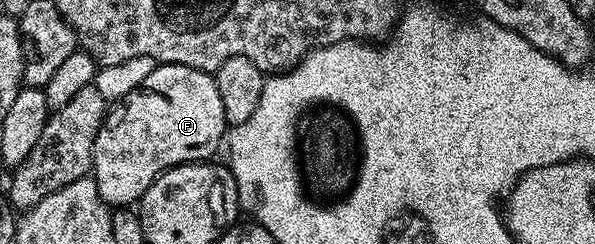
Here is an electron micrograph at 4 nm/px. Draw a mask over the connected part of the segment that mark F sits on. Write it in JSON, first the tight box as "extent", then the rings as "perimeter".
{"extent":[90,63,226,208],"perimeter":[[[162,63],[154,69],[154,73],[150,73],[150,77],[146,77],[146,81],[142,81],[142,85],[138,85],[138,89],[134,89],[134,93],[130,93],[125,99],[113,102],[107,108],[104,116],[104,124],[98,129],[98,137],[94,141],[94,157],[92,158],[90,175],[91,178],[96,180],[98,193],[103,197],[105,203],[111,205],[113,208],[136,205],[139,204],[140,199],[146,193],[146,189],[150,189],[150,185],[163,171],[168,171],[171,167],[177,167],[183,163],[199,163],[201,161],[211,160],[215,156],[212,154],[219,147],[221,150],[225,139],[226,124],[224,121],[224,110],[222,109],[222,97],[218,97],[218,85],[216,84],[215,78],[209,72],[190,69],[186,65]]]}

